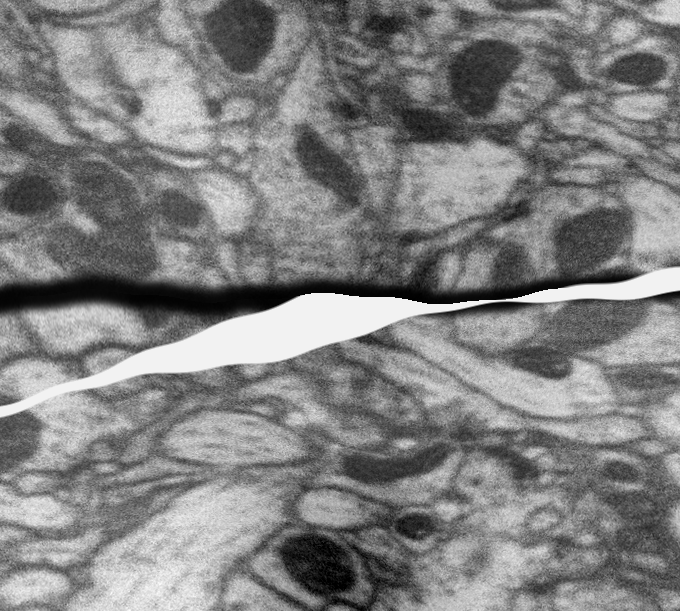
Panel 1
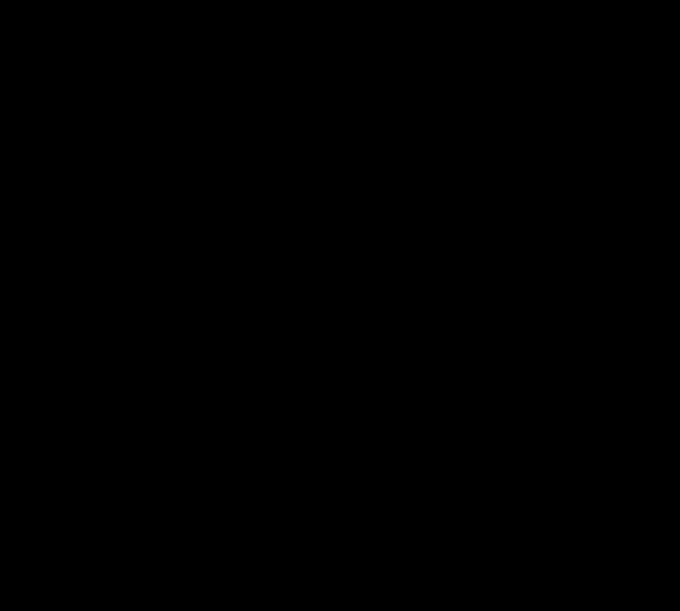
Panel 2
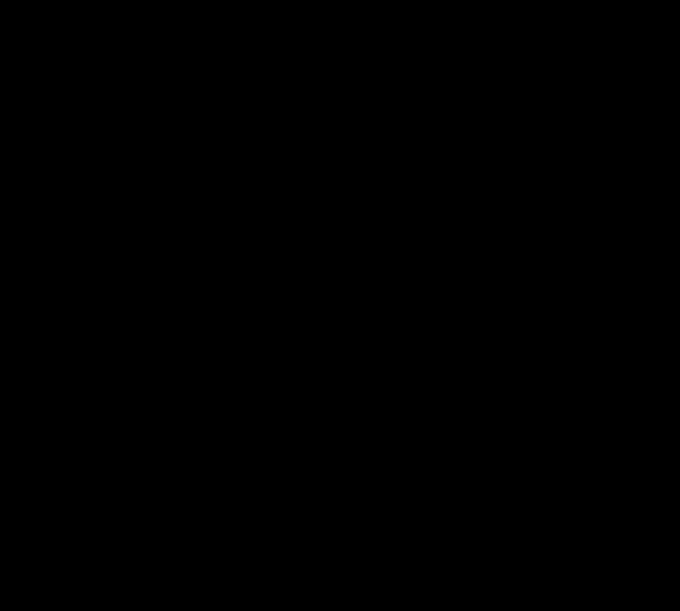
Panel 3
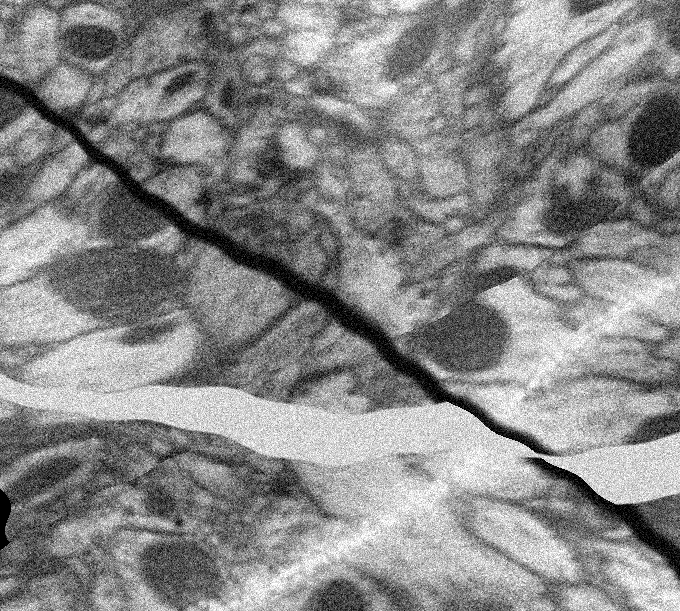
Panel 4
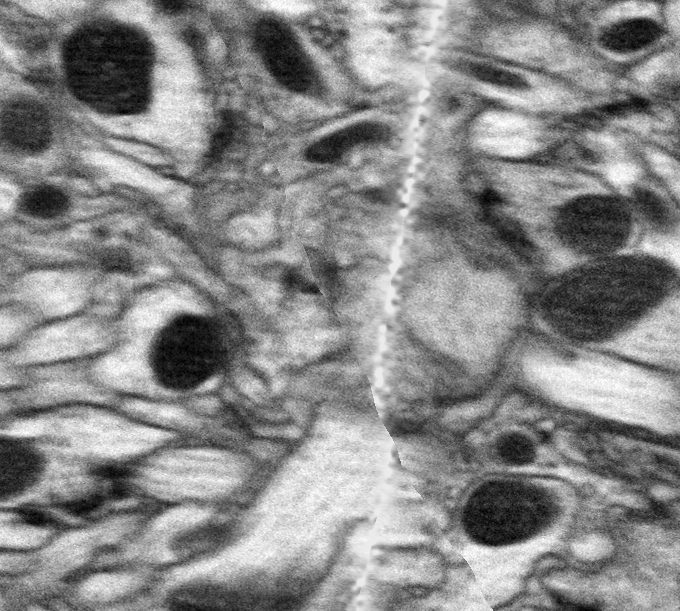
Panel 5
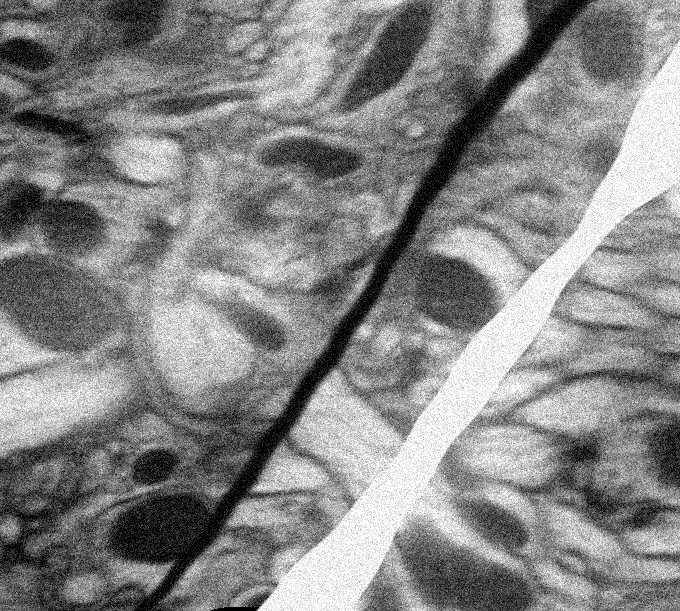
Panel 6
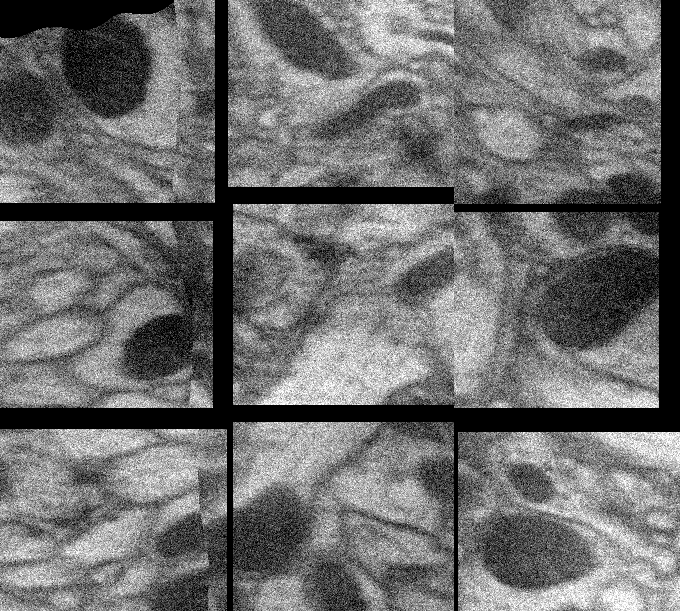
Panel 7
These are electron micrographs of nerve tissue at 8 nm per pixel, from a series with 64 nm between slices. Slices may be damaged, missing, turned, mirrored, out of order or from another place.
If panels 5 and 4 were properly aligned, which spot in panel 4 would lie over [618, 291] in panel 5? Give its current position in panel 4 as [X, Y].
[94, 279]

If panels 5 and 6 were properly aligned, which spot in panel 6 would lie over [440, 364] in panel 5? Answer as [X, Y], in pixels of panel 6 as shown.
[229, 390]

